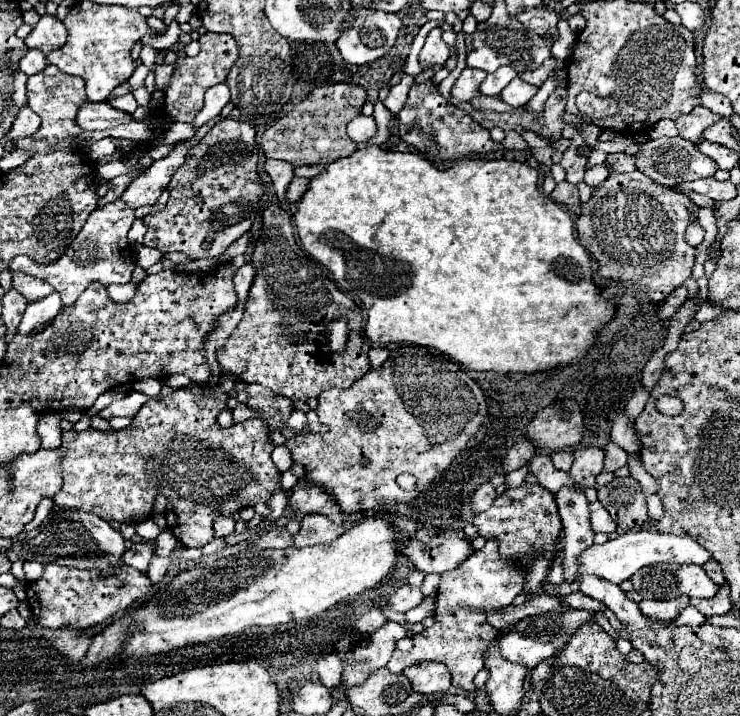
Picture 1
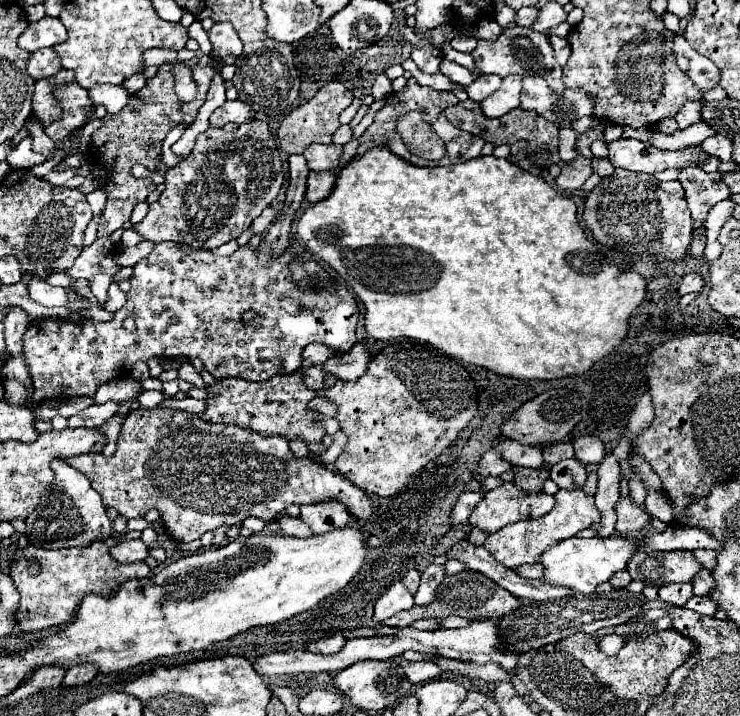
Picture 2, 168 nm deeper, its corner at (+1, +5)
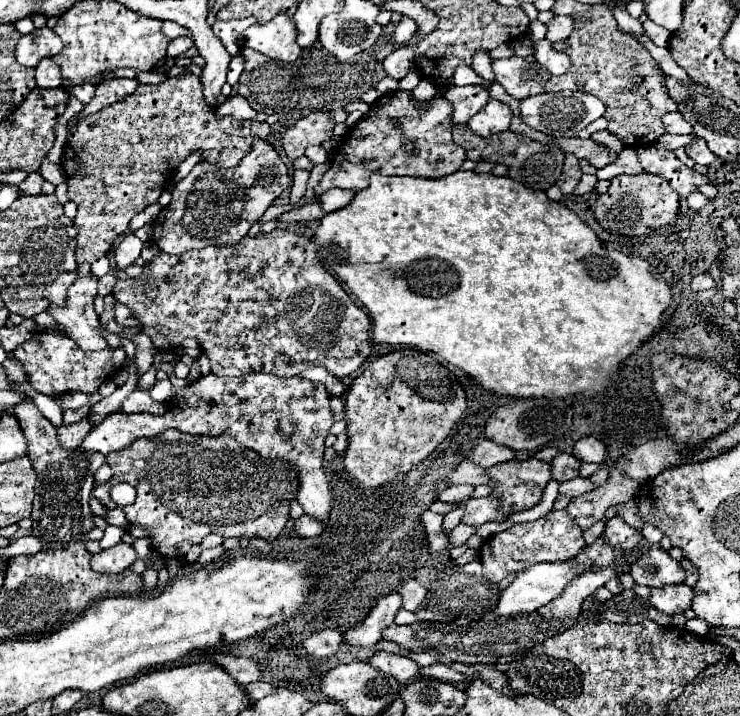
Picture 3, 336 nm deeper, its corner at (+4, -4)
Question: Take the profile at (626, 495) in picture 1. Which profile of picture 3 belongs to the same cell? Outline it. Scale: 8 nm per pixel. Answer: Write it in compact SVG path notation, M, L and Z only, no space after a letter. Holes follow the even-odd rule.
M614 516L606 522L606 532L604 532L606 542L612 548L622 548L622 550L632 550L638 546L642 534L640 530L628 526L620 516Z

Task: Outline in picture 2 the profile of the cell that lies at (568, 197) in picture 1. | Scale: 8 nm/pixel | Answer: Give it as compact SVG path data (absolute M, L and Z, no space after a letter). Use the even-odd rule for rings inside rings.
M577 155L571 161L561 161L559 165L561 165L561 175L557 177L557 185L563 191L579 189L591 177L591 173L593 173L591 159L583 157L583 155Z

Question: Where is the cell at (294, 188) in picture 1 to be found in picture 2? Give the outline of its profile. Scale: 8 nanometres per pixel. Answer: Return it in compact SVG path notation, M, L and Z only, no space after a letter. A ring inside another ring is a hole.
M323 171L323 173L309 173L309 181L307 181L307 201L317 203L321 199L325 199L329 195L329 191L333 191L337 179L337 171Z

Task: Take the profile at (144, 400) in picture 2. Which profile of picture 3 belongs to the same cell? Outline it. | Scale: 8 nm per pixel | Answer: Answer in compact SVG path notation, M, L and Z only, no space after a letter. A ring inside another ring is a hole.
M166 378L166 380L162 380L162 382L156 382L156 386L150 390L152 400L166 402L166 398L170 398L170 388L172 388L172 384L170 384L170 380L168 380L168 378Z

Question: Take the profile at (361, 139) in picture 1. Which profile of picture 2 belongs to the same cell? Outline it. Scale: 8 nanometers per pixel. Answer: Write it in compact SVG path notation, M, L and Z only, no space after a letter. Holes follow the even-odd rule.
M349 125L340 126L339 129L333 133L333 139L331 139L331 141L333 141L335 145L345 145L345 143L351 141L351 133L353 133L353 131L351 131Z

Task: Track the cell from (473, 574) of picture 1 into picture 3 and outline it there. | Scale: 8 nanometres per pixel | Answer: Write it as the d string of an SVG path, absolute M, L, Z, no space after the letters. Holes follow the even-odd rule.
M552 510L550 514L524 524L514 524L512 528L498 532L482 545L479 555L484 576L494 583L506 578L506 574L520 572L538 562L554 562L562 558L576 556L584 548L584 536L580 526L572 520L568 510Z

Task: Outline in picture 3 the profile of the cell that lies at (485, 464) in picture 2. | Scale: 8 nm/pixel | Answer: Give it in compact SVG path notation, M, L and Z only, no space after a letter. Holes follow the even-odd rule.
M460 462L458 468L448 476L450 484L488 484L490 476L486 474L486 470L482 466L476 466L474 462Z

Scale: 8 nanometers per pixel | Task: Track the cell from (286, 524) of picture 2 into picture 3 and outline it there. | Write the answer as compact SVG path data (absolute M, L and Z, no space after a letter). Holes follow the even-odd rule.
M298 518L294 522L294 532L300 536L300 538L316 538L320 532L322 532L322 526L318 526L318 522L314 522L312 518Z

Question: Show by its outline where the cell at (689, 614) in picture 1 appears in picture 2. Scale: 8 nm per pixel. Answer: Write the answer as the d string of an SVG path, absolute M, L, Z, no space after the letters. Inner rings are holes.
M693 595L683 607L691 609L699 615L715 615L715 611L717 611L717 605L709 597L697 597L697 595Z

